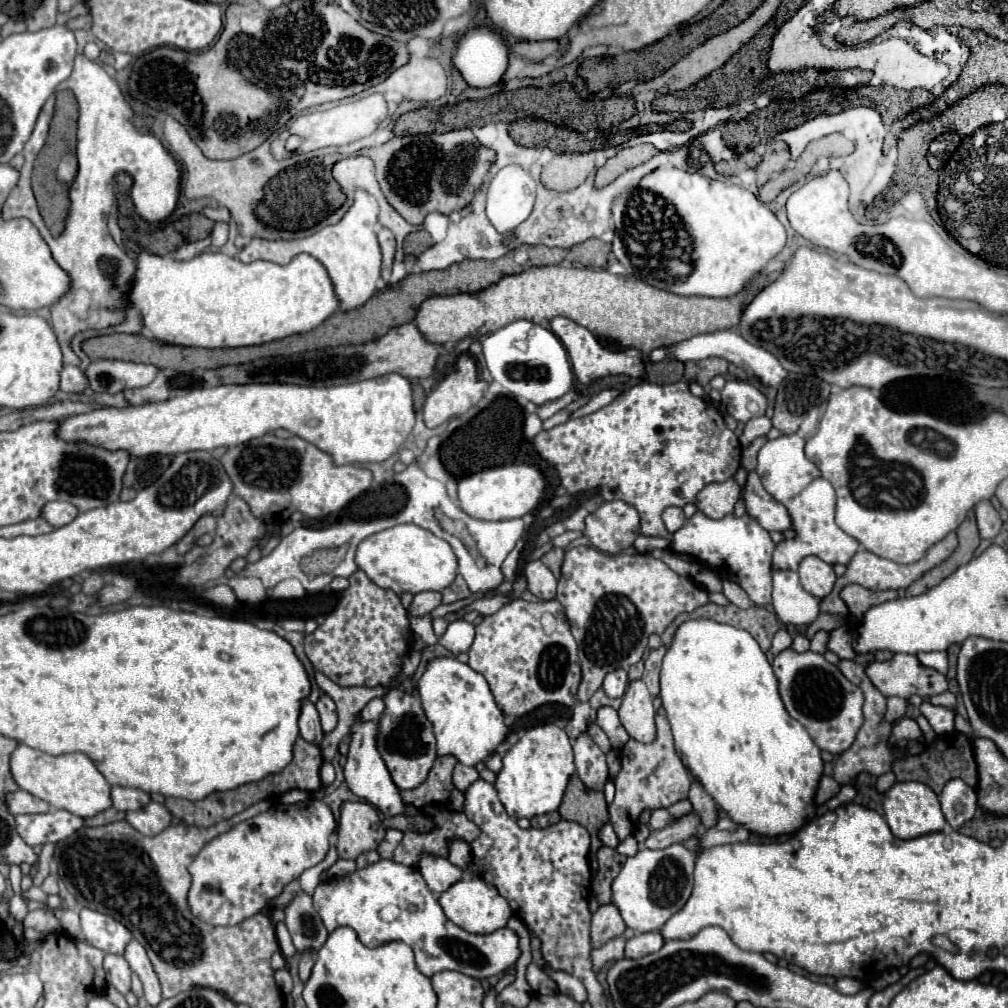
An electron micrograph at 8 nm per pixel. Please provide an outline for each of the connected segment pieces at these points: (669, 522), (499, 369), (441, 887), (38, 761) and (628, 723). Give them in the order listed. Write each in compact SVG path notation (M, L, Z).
M667 507L663 511L663 523L665 523L669 533L675 533L677 529L681 529L681 525L685 525L683 509L679 509L679 507Z
M513 321L481 339L481 347L491 377L515 397L525 397L527 401L541 405L563 397L571 389L573 373L567 361L567 351L559 337L541 325Z
M423 853L419 861L419 873L423 875L429 889L437 895L441 895L445 889L449 889L449 885L455 885L463 877L463 871L459 867L451 865L443 857L427 855L427 853Z
M19 745L11 755L11 773L13 779L19 783L19 787L25 789L27 793L47 801L55 809L65 809L83 819L95 817L97 813L111 807L109 801L111 785L105 781L105 777L99 773L99 769L85 753L51 757L33 747Z
M643 681L629 683L619 707L619 719L631 739L639 743L653 743L657 739L653 697Z

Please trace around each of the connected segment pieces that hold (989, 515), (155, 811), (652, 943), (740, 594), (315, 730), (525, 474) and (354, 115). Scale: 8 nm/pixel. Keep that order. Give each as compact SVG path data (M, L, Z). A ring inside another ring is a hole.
M979 501L975 505L975 517L977 517L977 527L979 527L979 533L983 539L993 539L1003 525L1003 521L1001 521L999 513L995 511L995 507L991 505L991 501Z
M153 801L139 811L129 811L125 819L131 827L135 827L139 833L149 837L155 837L157 833L161 833L171 825L171 813L167 811L167 807Z
M659 931L641 933L641 935L635 935L633 939L627 941L627 945L625 945L625 957L639 959L639 957L645 957L649 953L655 953L663 945L665 945L665 939L661 937Z
M729 579L723 581L723 593L737 607L741 607L741 609L749 609L751 607L751 601L749 601L749 597L745 591L737 583L733 583Z
M309 699L303 701L303 709L301 709L301 717L299 717L299 731L305 741L309 741L313 745L321 745L323 729L319 723L319 713Z
M503 465L473 473L459 483L459 505L461 509L485 521L501 521L501 519L515 519L523 517L537 509L541 495L545 491L545 479L533 465Z
M373 93L373 95L367 95L363 99L337 105L337 107L333 107L329 111L307 113L307 115L299 117L299 121L297 119L293 121L293 125L295 125L293 133L301 137L301 147L297 151L305 153L305 151L315 151L315 149L329 147L329 145L353 143L353 141L373 133L385 117L387 117L387 103L385 103L381 93Z

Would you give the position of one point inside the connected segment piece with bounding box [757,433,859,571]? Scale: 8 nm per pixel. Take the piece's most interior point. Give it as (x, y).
(788, 476)

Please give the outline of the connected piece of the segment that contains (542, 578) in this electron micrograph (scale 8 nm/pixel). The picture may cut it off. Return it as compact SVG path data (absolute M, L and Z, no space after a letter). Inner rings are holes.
M541 561L527 563L523 571L525 571L525 577L527 577L529 591L535 597L539 597L543 601L551 601L551 599L557 597L557 579Z

